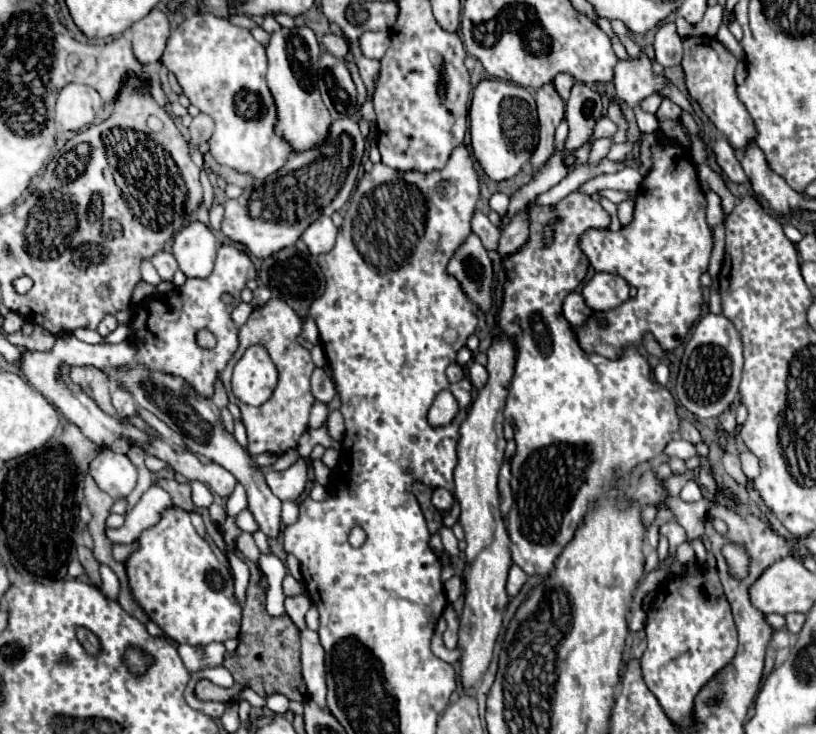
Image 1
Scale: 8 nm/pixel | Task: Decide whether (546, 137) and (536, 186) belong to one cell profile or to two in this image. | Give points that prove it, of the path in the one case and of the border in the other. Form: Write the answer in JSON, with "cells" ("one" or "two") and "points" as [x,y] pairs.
{"cells":"two","points":[[534,173],[538,172],[540,169],[543,169],[548,164],[548,161],[554,156],[555,150],[558,149]]}

